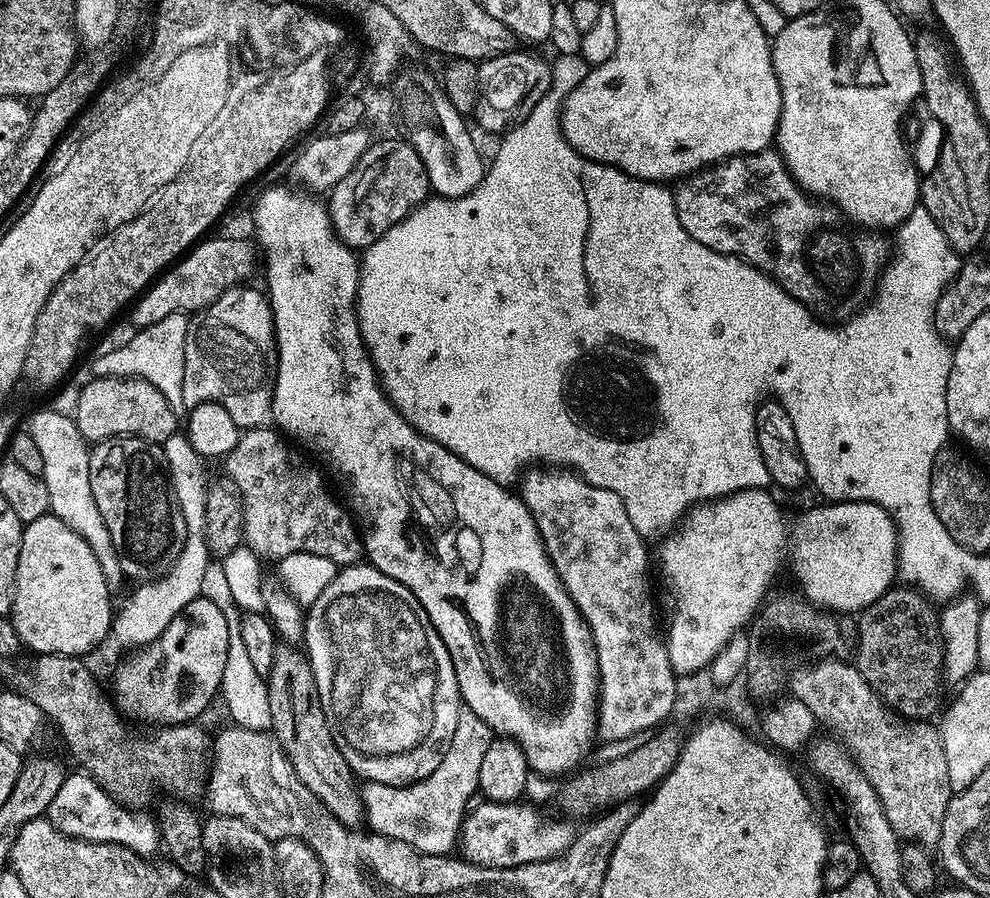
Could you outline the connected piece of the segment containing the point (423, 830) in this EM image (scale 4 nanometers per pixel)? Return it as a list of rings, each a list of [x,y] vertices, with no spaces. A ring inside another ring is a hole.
[[[461,707],[454,738],[450,738],[450,746],[442,762],[438,762],[438,770],[434,770],[434,774],[402,786],[370,780],[361,787],[367,827],[379,836],[406,842],[427,856],[449,855],[453,851],[452,847],[457,847],[460,826],[473,803],[472,795],[477,795],[482,758],[493,738],[492,728],[486,726],[486,722],[474,714],[474,710]]]

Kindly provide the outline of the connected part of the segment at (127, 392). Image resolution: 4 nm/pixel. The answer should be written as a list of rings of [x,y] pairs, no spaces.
[[[97,376],[76,400],[74,419],[76,428],[88,442],[110,440],[113,436],[139,436],[150,441],[164,441],[177,435],[177,409],[171,408],[150,382],[138,380],[135,376]]]

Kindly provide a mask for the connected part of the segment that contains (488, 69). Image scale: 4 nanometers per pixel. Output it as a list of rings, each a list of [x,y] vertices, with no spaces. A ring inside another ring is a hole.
[[[504,52],[501,56],[497,56],[497,54],[490,55],[488,59],[479,61],[478,64],[480,97],[476,103],[474,120],[477,120],[488,132],[497,132],[497,134],[507,132],[509,128],[521,124],[530,114],[530,110],[534,110],[534,106],[538,106],[538,102],[542,102],[546,90],[550,90],[551,81],[551,63],[547,59],[544,61],[540,56],[531,56],[528,52]]]

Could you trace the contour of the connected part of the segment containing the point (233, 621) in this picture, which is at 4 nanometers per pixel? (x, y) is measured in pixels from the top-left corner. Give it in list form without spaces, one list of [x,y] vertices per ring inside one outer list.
[[[210,566],[202,577],[202,590],[200,595],[204,596],[218,610],[222,610],[222,615],[226,618],[226,626],[230,630],[230,643],[226,650],[226,670],[222,670],[222,682],[218,693],[219,699],[224,699],[224,708],[228,711],[228,716],[233,725],[246,730],[258,730],[267,732],[272,727],[270,718],[270,694],[268,693],[267,679],[258,674],[252,659],[248,656],[244,639],[242,639],[242,615],[238,605],[234,602],[234,597],[230,591],[230,586],[226,579],[226,570],[223,566]]]

